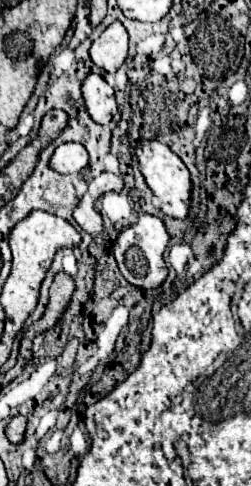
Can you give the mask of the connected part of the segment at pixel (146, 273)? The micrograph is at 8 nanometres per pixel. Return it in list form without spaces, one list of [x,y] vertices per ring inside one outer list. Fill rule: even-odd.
[[[140,214],[138,216],[138,222],[136,224],[130,224],[126,226],[114,246],[112,246],[112,252],[114,252],[114,258],[118,262],[118,268],[122,272],[122,276],[132,284],[132,286],[138,286],[138,288],[144,288],[144,290],[150,290],[150,288],[156,288],[164,282],[164,278],[168,276],[168,268],[164,264],[164,250],[170,242],[170,236],[166,232],[166,226],[164,222],[158,218],[158,216],[152,216],[152,214]],[[128,250],[138,250],[138,256],[134,258],[126,258],[126,252]]]

